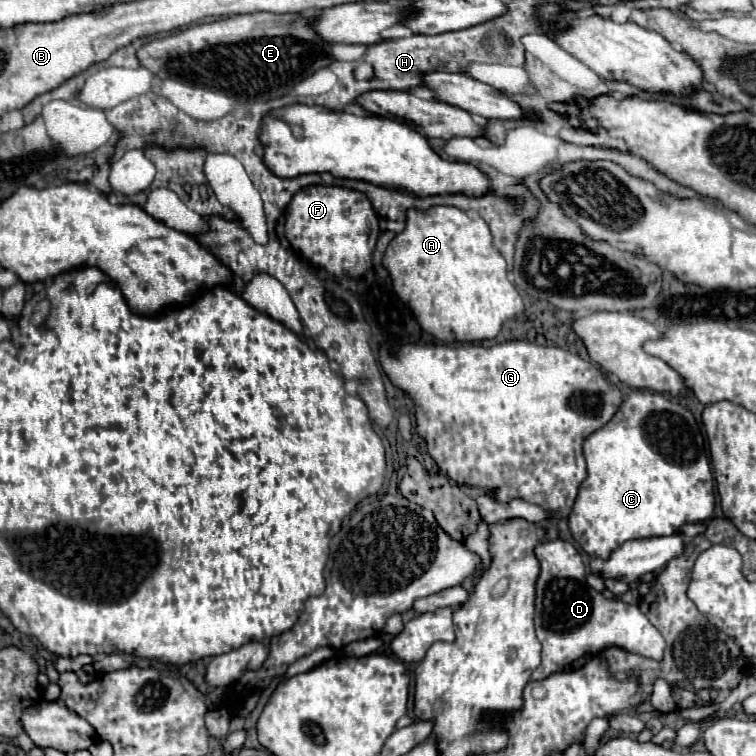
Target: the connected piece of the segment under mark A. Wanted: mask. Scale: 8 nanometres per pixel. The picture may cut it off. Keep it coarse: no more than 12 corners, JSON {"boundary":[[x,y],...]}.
{"boundary":[[409,208],[383,266],[447,344],[523,312],[483,218]]}

